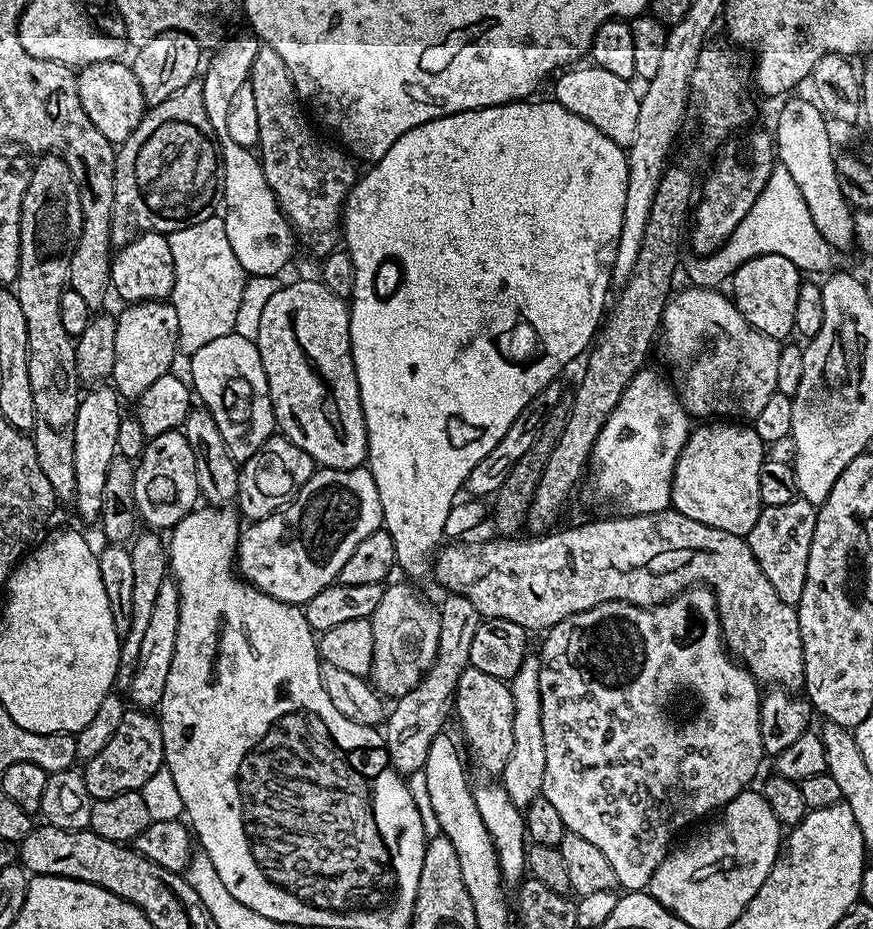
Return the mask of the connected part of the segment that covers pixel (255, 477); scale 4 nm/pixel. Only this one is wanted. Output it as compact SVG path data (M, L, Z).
M273 434L249 460L239 465L240 489L234 504L245 521L261 520L279 512L291 502L302 486L312 476L314 461L306 450L294 446L283 434Z

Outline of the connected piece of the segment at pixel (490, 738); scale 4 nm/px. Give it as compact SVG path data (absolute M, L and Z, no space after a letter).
M474 667L464 669L462 678L458 678L455 719L460 719L460 728L466 739L476 751L476 760L485 764L496 774L503 773L506 762L510 762L510 750L514 750L514 698L512 689L507 683L494 674L482 674Z

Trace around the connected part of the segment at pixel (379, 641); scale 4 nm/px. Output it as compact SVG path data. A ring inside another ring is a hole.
M389 583L385 587L382 602L378 602L378 610L374 610L374 614L370 617L372 626L372 671L370 680L376 691L384 698L389 698L388 696L399 698L415 690L418 682L422 682L422 678L432 669L432 664L436 660L436 651L438 650L439 611L433 606L431 608L412 589L415 587L411 583L403 583Z

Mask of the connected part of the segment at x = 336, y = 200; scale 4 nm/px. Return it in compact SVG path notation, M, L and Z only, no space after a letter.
M261 43L258 54L254 54L248 83L252 85L254 103L258 106L258 134L260 135L258 155L263 173L266 174L267 184L274 193L284 216L291 222L297 237L303 243L305 241L312 246L317 256L328 255L329 252L335 251L340 242L339 228L342 224L344 203L348 199L349 190L358 179L358 171L356 172L354 168L355 163L339 145L330 144L308 125L309 117L306 115L305 105L296 94L292 75L286 70L286 62L282 62L278 50L274 50L266 43Z

